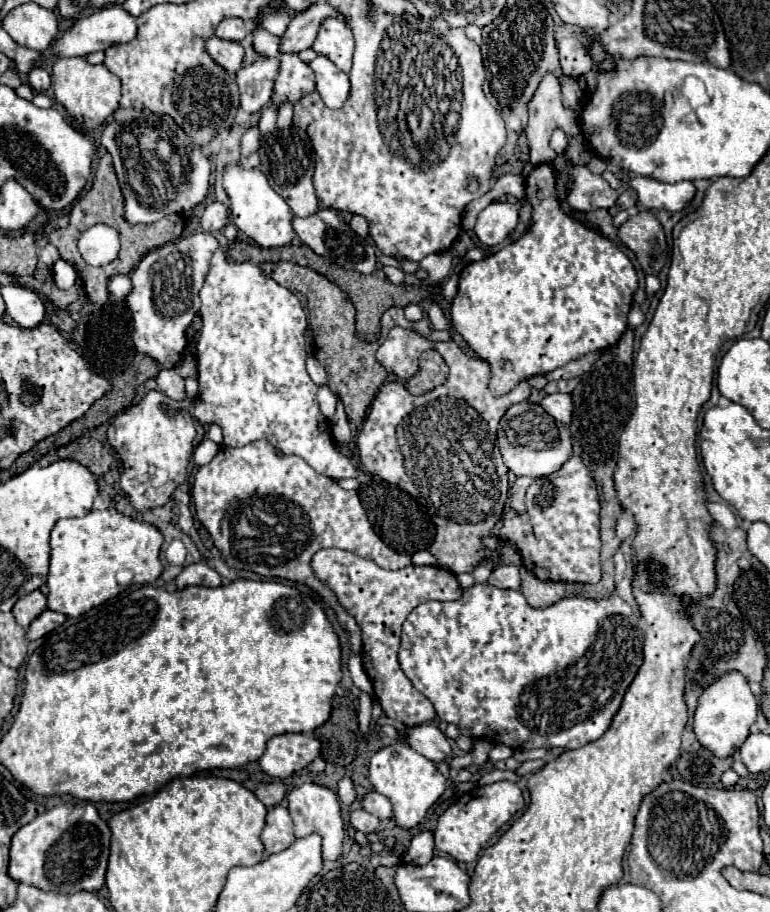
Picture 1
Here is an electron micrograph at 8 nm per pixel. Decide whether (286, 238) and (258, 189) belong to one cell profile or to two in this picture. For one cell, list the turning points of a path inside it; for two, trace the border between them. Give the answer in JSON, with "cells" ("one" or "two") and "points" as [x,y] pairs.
{"cells":"one","points":[[280,239],[263,227]]}

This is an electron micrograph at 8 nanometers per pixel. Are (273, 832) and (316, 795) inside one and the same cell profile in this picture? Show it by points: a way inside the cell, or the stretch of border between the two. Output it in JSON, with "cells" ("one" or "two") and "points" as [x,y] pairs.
{"cells":"two","points":[[285,804],[286,807],[289,809],[289,814],[291,815],[291,818],[294,822],[294,835],[296,836],[296,839]]}

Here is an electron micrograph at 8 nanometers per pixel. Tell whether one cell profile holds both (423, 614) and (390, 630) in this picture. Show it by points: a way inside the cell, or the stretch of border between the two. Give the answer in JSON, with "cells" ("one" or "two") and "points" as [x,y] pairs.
{"cells":"two","points":[[411,681],[401,670],[398,659],[402,625],[405,623],[407,616],[423,602],[431,600],[441,602],[459,600],[464,591]]}

